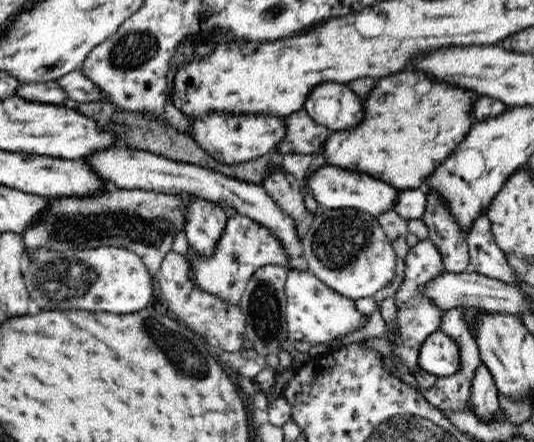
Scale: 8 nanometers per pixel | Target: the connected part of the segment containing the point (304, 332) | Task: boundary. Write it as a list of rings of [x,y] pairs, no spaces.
[[[290,269],[287,273],[284,293],[289,339],[307,342],[311,346],[329,345],[331,340],[343,339],[347,334],[361,330],[367,322],[367,316],[357,310],[352,299],[335,292],[310,271]]]

